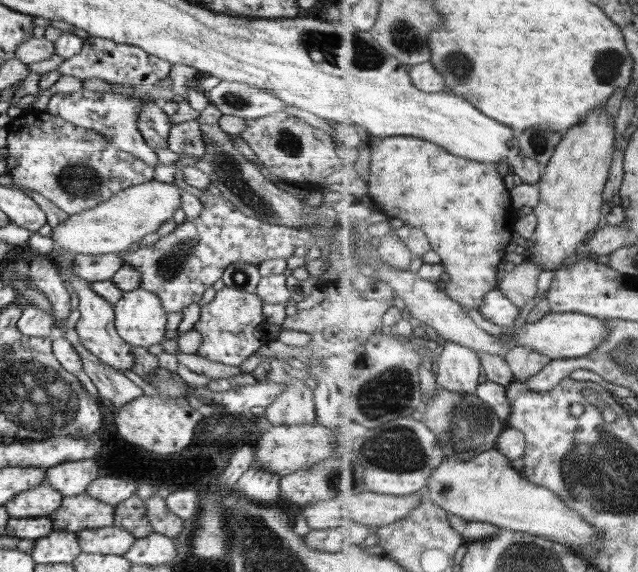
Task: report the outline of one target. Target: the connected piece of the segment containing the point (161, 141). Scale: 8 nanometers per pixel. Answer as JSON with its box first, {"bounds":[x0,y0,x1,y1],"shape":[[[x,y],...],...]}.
{"bounds":[137,102,171,148],"shape":[[[146,102],[137,114],[137,128],[153,148],[167,148],[171,127],[170,116],[162,111],[161,104]]]}

